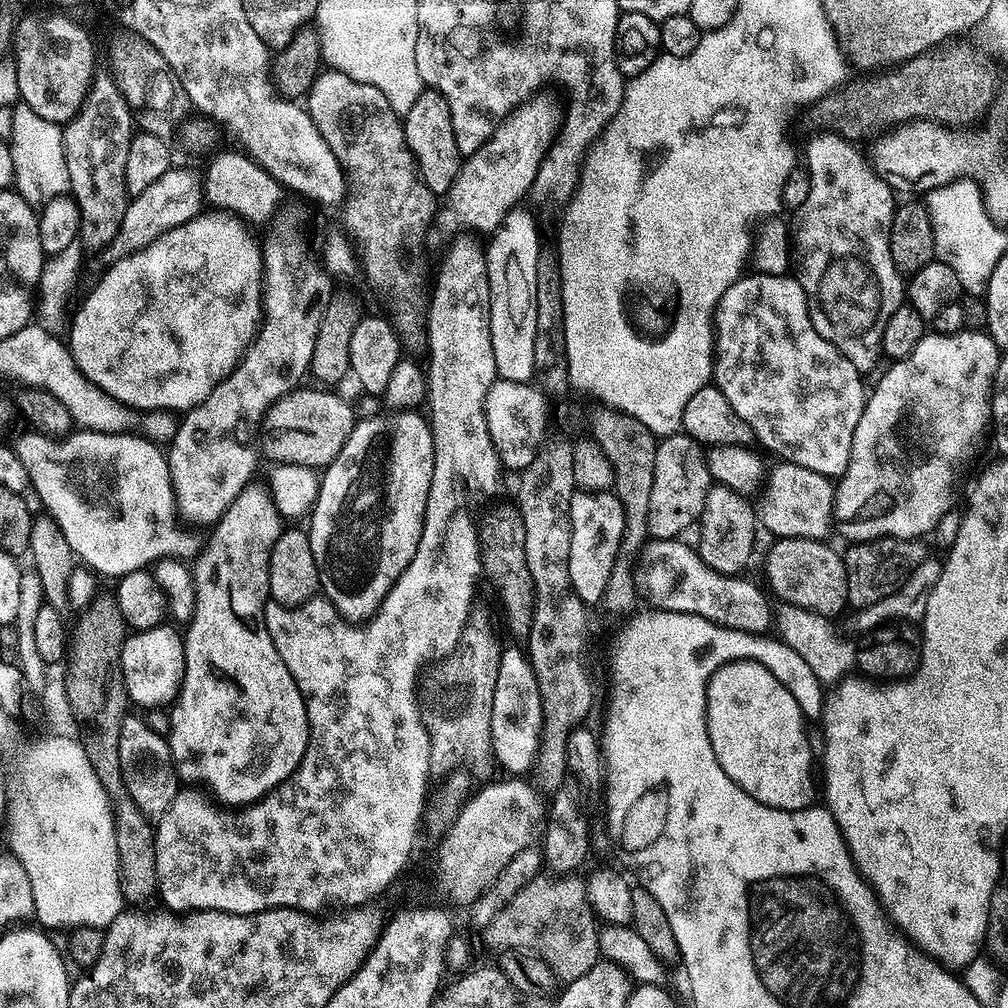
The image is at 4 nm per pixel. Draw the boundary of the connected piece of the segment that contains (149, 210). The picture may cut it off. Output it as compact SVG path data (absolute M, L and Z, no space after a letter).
M169 167L168 172L162 174L162 178L158 178L158 182L146 186L142 194L129 199L128 209L122 218L118 234L114 242L106 247L105 257L108 256L107 259L114 262L120 260L123 256L129 256L150 246L150 242L154 242L154 238L158 238L163 232L169 232L190 222L195 216L201 215L200 200L202 204L201 177L187 172L184 168Z

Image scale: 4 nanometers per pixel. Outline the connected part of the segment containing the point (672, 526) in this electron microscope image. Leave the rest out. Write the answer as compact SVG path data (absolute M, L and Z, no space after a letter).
M687 434L663 437L656 446L654 486L650 489L648 515L649 537L654 540L675 540L683 537L683 532L691 524L695 525L703 514L707 492L713 484L705 445Z

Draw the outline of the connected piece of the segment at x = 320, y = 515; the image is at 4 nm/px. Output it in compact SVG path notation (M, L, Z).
M392 410L387 414L389 416L372 416L369 420L360 418L355 421L353 432L346 438L341 452L323 469L316 504L312 507L310 519L307 521L309 524L306 524L306 531L310 538L310 550L314 550L314 562L318 566L323 595L336 607L341 617L349 622L364 622L375 616L380 603L386 598L386 594L395 586L396 579L406 570L406 566L410 566L410 558L414 558L414 554L418 550L418 542L422 538L426 498L430 494L430 482L434 474L434 442L432 441L431 423L423 415L420 417L421 413L416 410Z

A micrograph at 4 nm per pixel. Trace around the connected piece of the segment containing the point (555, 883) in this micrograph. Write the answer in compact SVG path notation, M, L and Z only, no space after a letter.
M541 874L531 880L483 929L482 936L493 950L536 948L548 968L561 982L577 980L601 959L598 917L588 901L588 886L576 874Z

